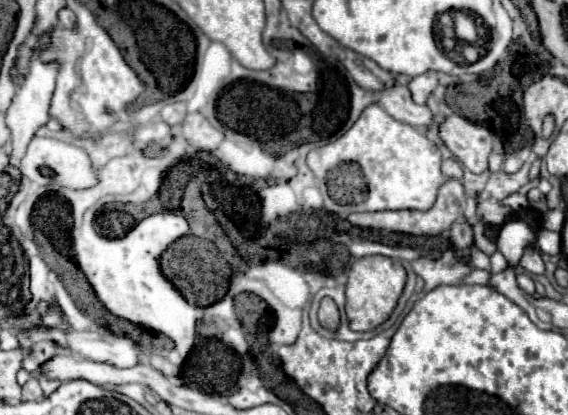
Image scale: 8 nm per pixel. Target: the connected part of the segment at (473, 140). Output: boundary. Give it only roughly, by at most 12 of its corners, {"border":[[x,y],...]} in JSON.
{"border":[[452,113],[440,137],[466,169],[484,173],[494,133]]}

